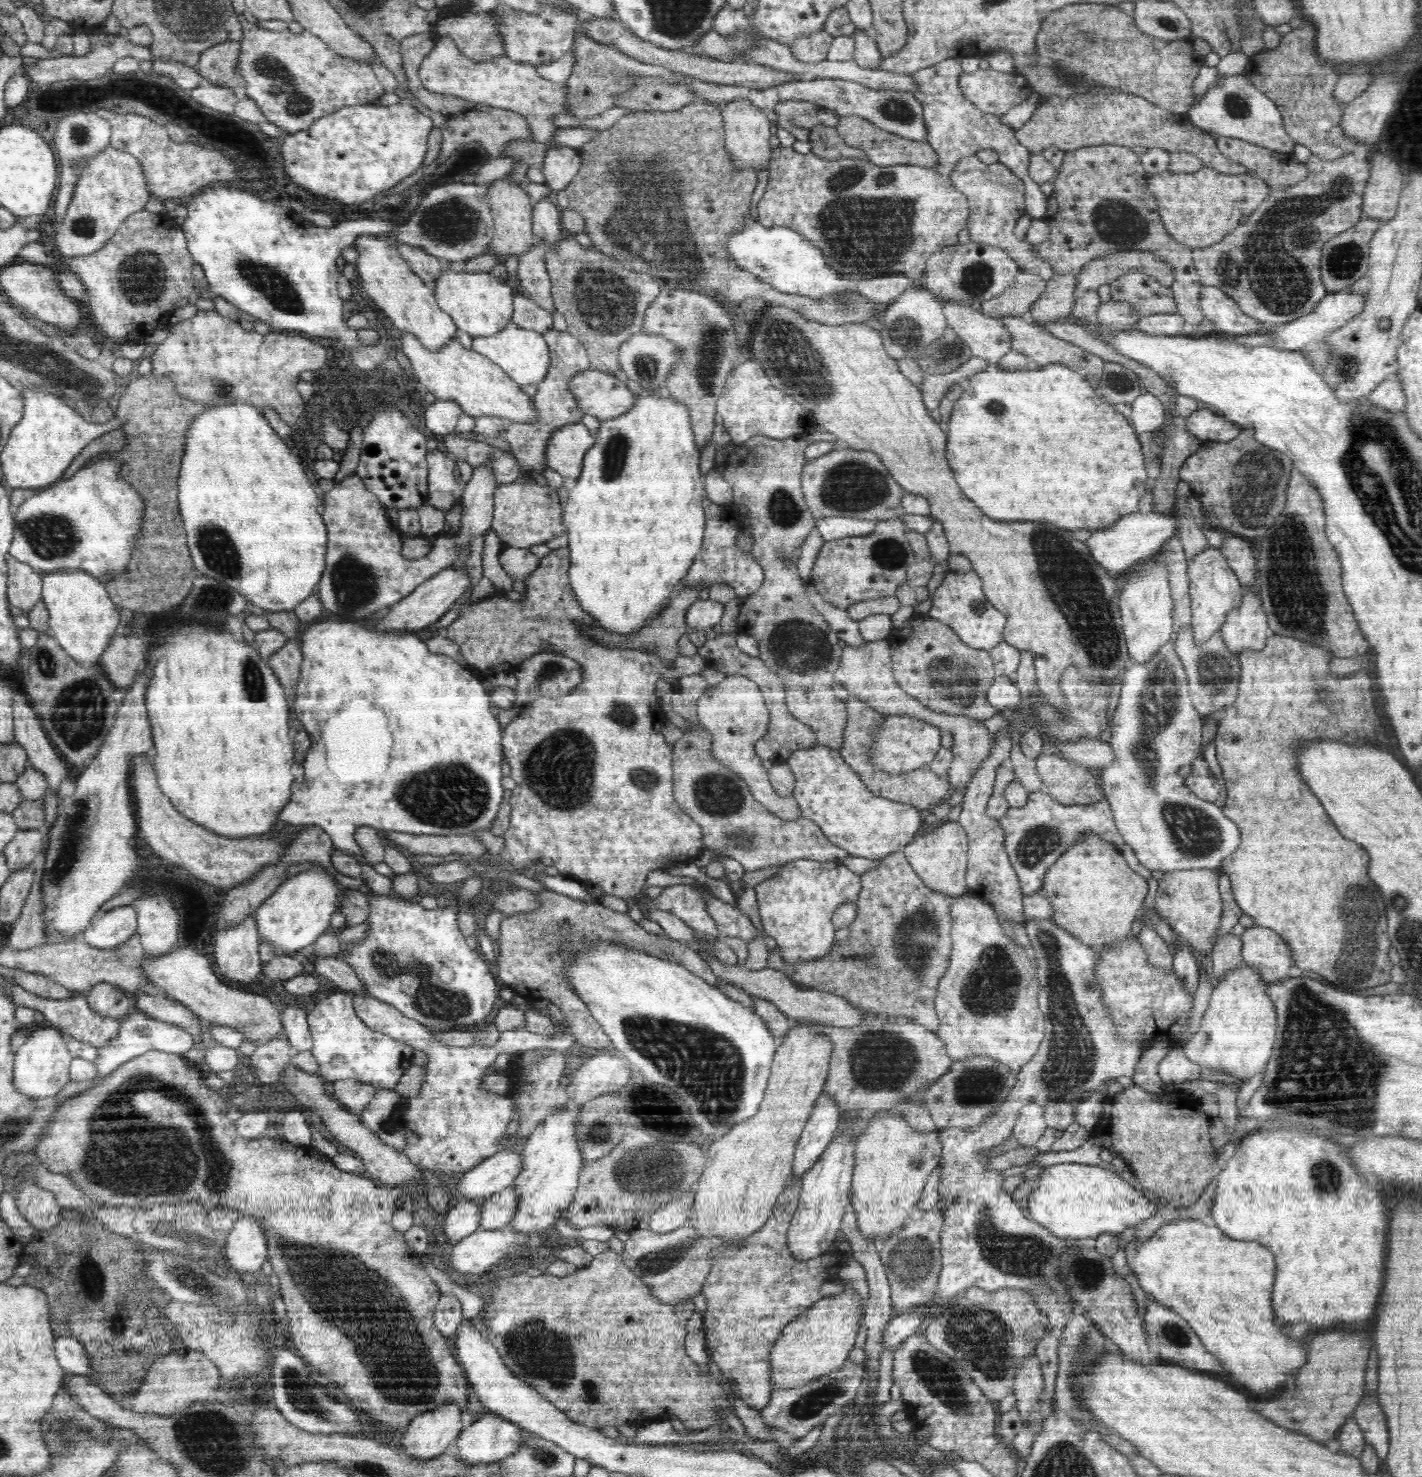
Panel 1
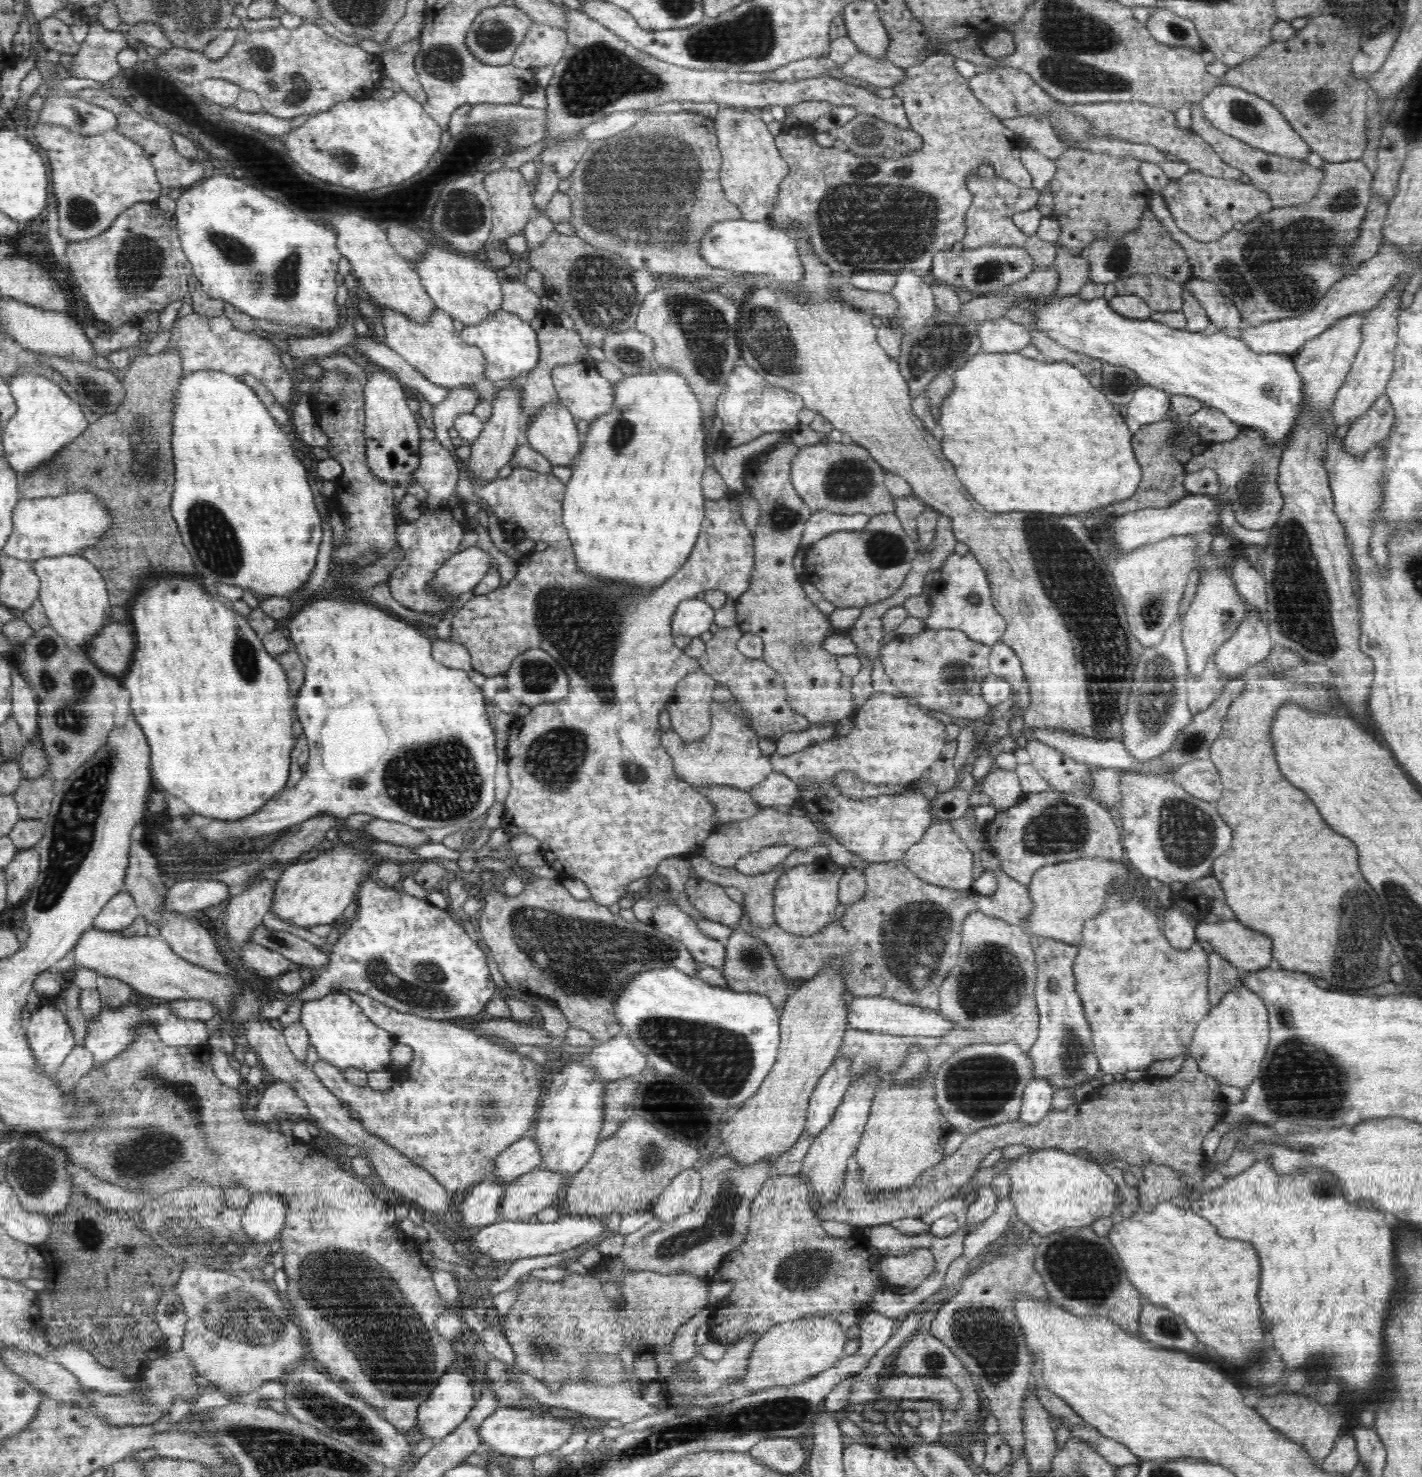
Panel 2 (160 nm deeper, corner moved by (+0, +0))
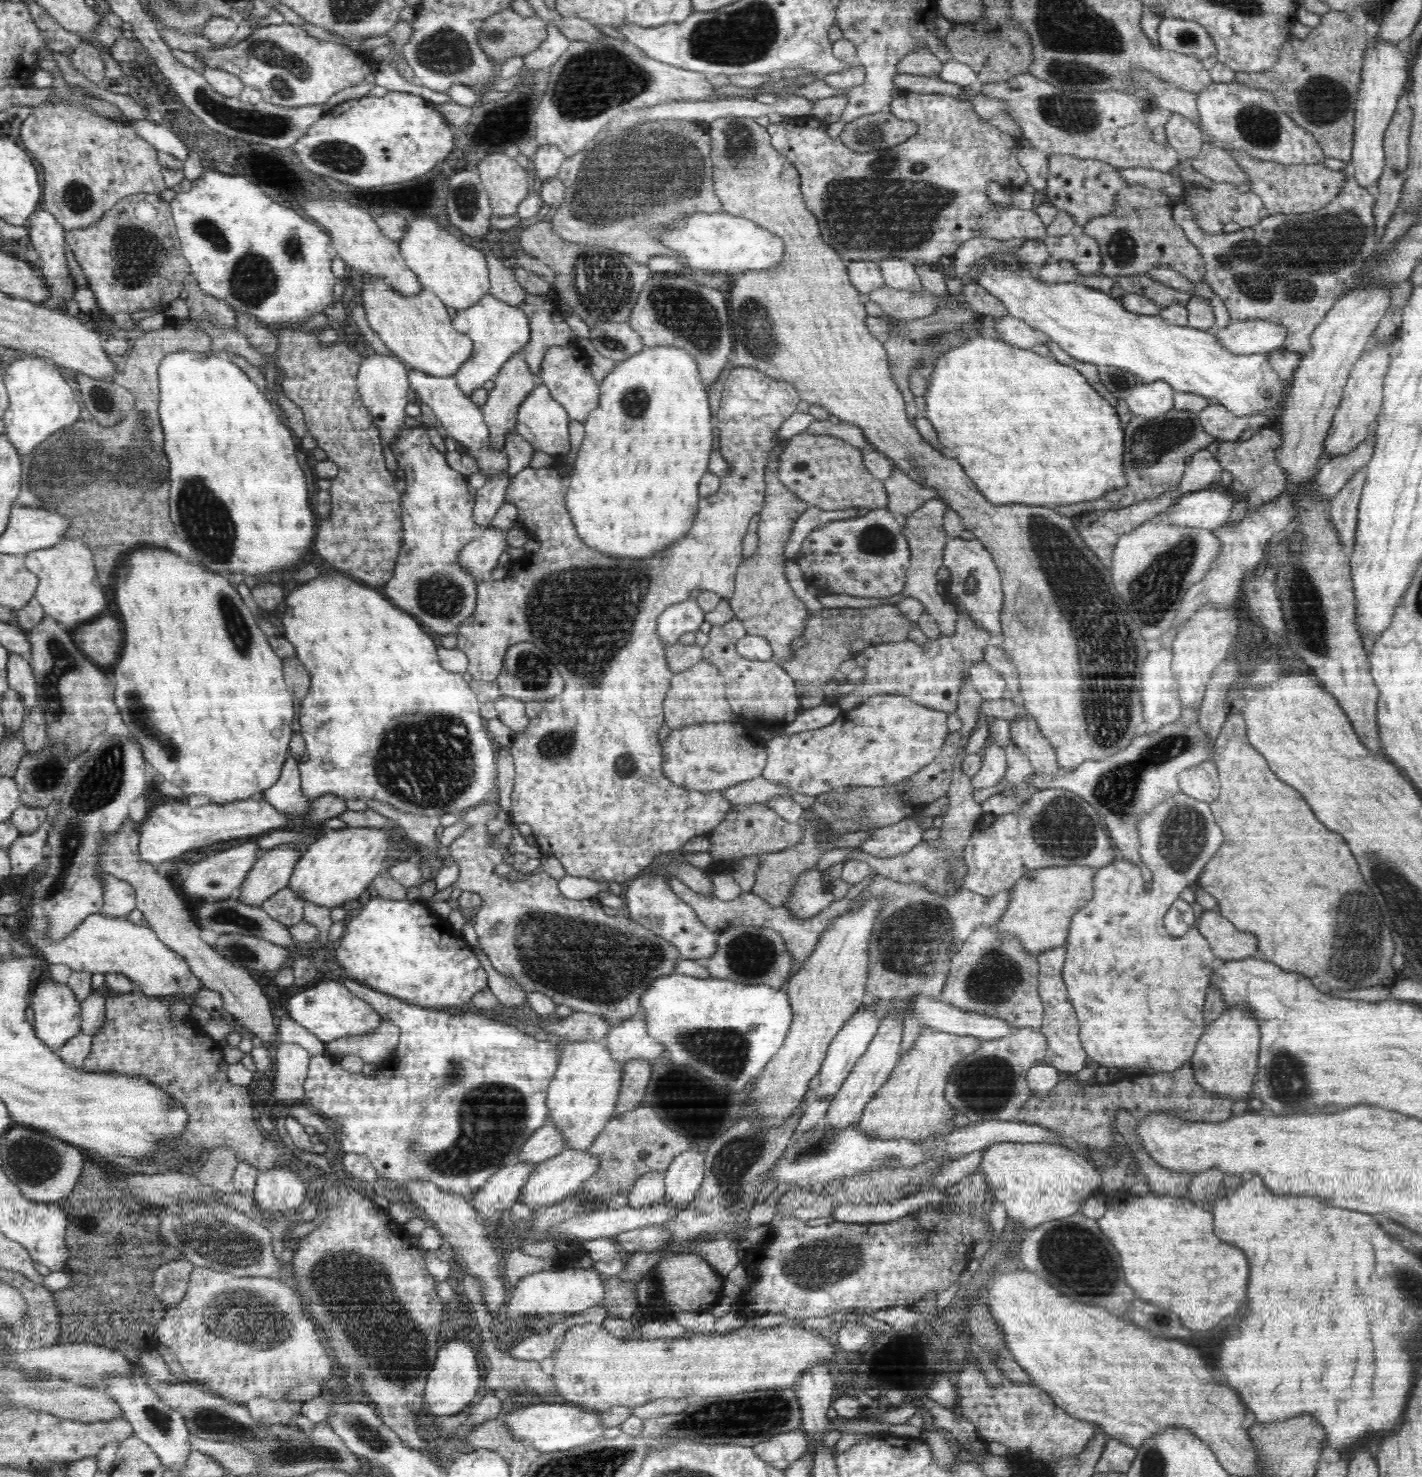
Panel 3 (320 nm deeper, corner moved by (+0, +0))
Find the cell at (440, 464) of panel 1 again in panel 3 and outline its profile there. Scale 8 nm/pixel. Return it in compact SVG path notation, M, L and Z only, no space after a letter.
M426 427L407 428L402 438L394 442L394 456L399 466L399 474L405 479L406 494L401 496L403 544L398 562L393 569L392 578L388 579L386 598L408 612L414 618L439 635L457 635L458 626L476 606L476 579L468 569L458 565L460 551L475 538L478 538L485 528L474 523L472 510L475 498L468 491L467 477L456 472L448 464L446 455L440 453L428 437Z

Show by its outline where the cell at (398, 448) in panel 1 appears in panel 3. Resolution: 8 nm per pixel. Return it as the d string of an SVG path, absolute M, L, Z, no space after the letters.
M372 354L363 358L359 368L359 376L356 385L362 403L373 418L374 427L378 431L377 436L382 436L384 444L390 444L394 436L400 434L400 438L407 430L405 419L407 417L408 390L409 385L408 368L405 368L403 360L398 356L384 356L384 354Z

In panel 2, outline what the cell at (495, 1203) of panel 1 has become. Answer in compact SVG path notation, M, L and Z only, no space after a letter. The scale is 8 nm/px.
M541 1168L519 1176L506 1184L498 1208L499 1220L526 1221L541 1210L552 1207L552 1198L561 1190L560 1176Z

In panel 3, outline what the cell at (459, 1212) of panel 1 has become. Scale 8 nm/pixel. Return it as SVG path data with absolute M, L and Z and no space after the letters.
M517 1161L497 1170L477 1190L472 1205L485 1220L494 1221L503 1216L512 1204L519 1200L520 1190L524 1182L528 1182L530 1174L536 1170L536 1163Z

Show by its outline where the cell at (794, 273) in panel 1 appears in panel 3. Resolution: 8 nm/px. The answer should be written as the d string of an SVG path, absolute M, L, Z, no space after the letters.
M727 212L700 214L700 218L692 218L692 222L688 222L688 226L680 226L676 234L668 234L668 246L672 246L672 250L676 250L678 254L684 254L688 262L681 263L692 268L694 273L776 268L782 264L786 254L782 238L746 218L738 218Z

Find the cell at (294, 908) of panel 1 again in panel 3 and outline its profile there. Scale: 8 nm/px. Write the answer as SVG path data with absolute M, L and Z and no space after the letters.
M378 827L330 830L305 848L293 868L288 887L304 902L325 908L355 906L371 889L374 878L384 870L384 860L392 853L391 842L391 832Z

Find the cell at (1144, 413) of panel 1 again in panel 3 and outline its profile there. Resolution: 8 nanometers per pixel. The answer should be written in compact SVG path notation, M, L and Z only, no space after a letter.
M1157 381L1150 384L1140 382L1125 400L1133 417L1152 419L1174 409L1175 394L1172 386L1166 382Z

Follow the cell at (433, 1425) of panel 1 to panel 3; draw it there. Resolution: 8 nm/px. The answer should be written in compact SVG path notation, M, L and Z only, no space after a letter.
M464 1338L448 1340L436 1356L434 1368L425 1385L424 1400L428 1404L430 1414L434 1414L434 1416L458 1414L472 1402L478 1388L482 1387L483 1381L484 1378L480 1376L480 1366L478 1366L476 1352L472 1349L470 1342L466 1342Z

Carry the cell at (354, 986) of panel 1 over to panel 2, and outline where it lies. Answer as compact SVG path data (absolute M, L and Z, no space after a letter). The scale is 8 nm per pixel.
M260 923L251 932L251 942L262 945L289 958L295 965L302 965L317 971L326 970L330 957L326 949L321 949L290 932L272 930Z

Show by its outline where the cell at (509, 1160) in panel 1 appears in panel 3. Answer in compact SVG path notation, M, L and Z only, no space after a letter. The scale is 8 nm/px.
M545 1124L535 1130L526 1142L518 1156L518 1161L528 1161L528 1163L541 1163L543 1160L552 1158L566 1150L561 1134L556 1128Z

